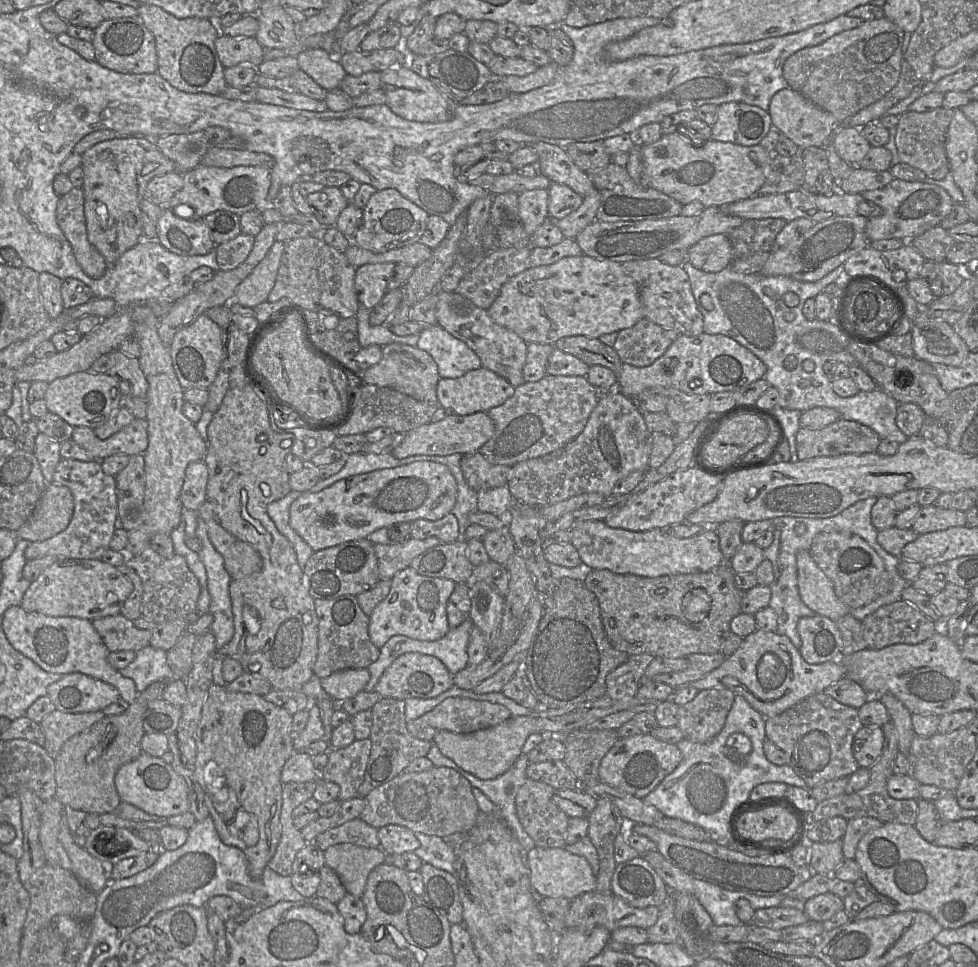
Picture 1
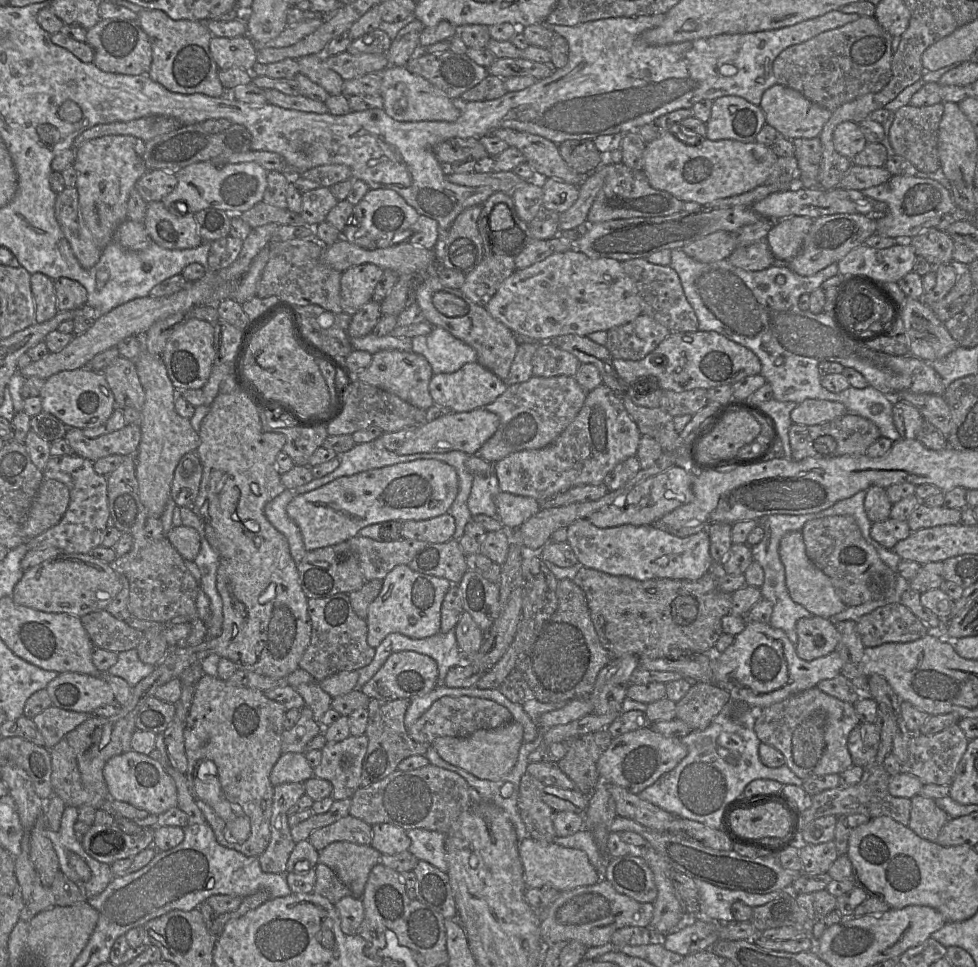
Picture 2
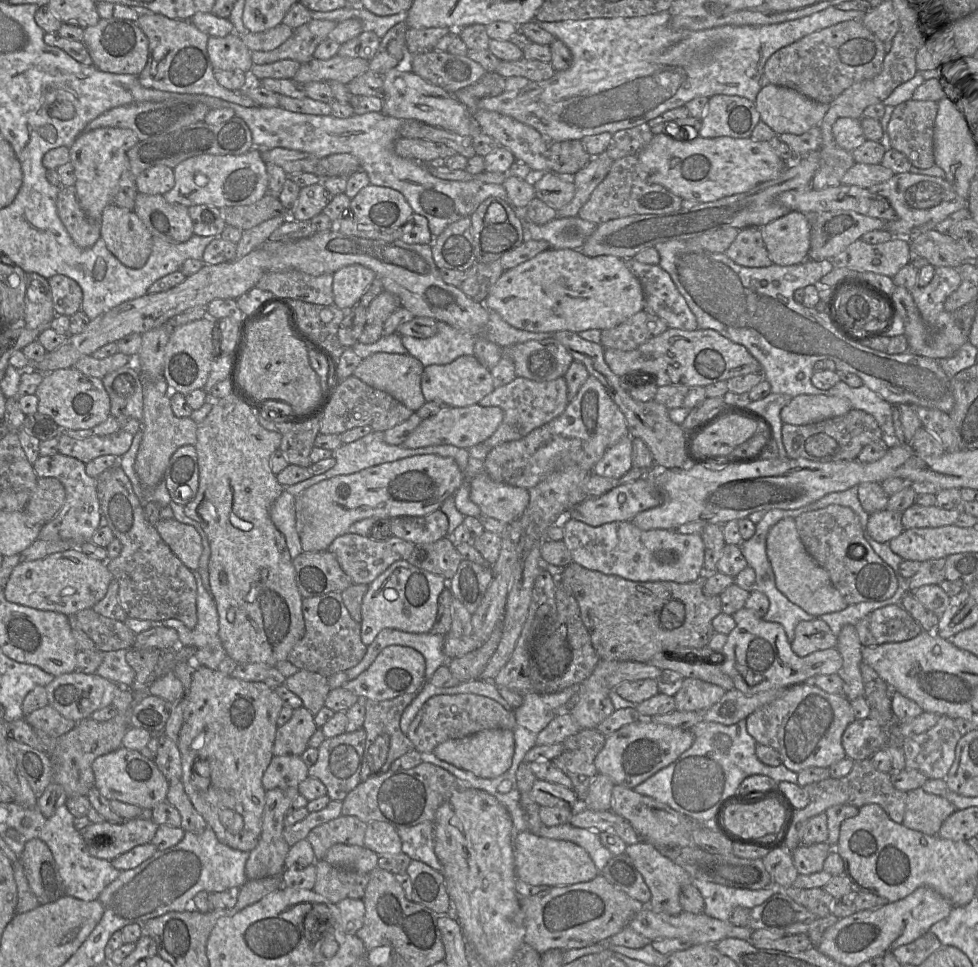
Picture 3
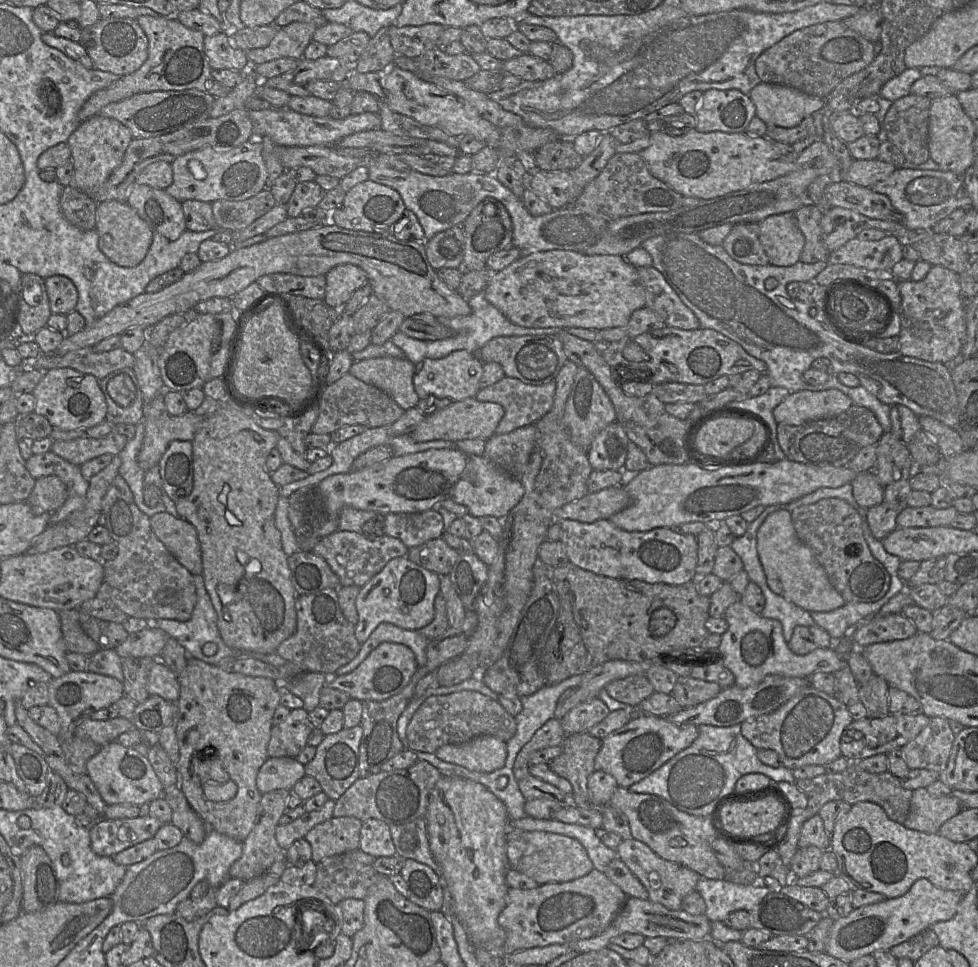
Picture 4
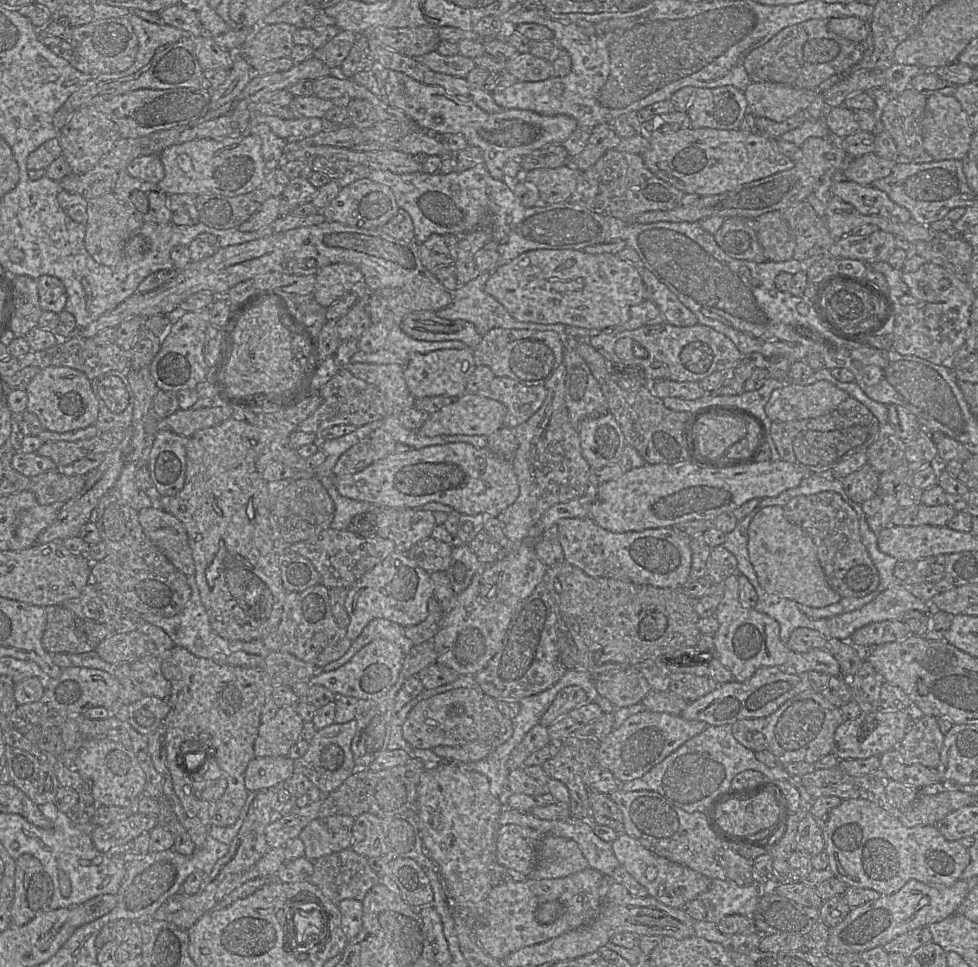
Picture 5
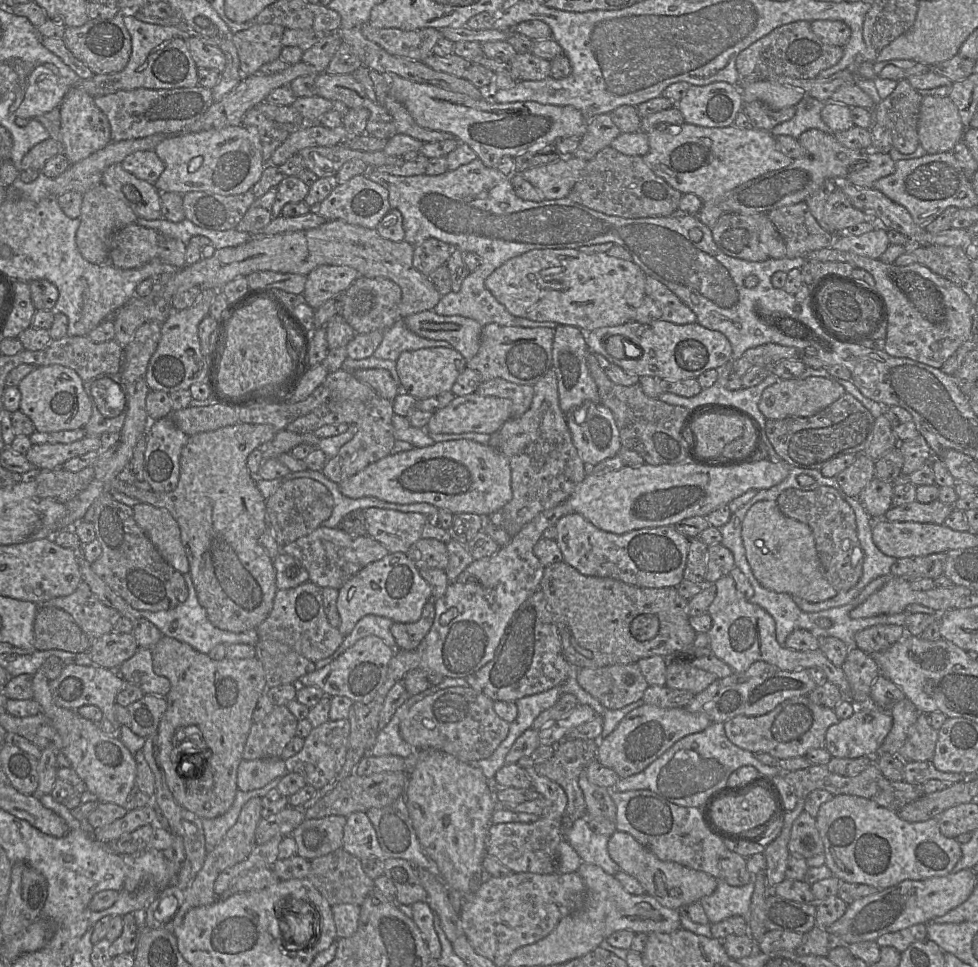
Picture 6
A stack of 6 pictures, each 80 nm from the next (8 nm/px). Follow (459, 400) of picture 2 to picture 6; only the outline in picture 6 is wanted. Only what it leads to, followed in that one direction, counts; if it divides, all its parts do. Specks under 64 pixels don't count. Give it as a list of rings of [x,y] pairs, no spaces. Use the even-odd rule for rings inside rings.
[[[434,347],[404,351],[396,360],[396,370],[402,389],[416,399],[428,398],[451,391],[458,376],[466,368],[466,359],[453,347]]]

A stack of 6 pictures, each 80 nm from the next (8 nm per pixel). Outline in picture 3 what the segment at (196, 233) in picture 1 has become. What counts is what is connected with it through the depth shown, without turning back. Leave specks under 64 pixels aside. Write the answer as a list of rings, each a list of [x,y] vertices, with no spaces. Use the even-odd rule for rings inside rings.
[[[138,192],[133,210],[153,236],[169,243],[183,243],[194,235],[188,208],[168,203],[163,195]]]

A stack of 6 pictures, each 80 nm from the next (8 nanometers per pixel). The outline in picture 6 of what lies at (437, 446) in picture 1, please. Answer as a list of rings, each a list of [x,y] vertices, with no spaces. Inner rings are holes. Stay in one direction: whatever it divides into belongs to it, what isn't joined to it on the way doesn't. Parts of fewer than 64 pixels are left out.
[[[477,392],[455,396],[446,407],[436,411],[430,418],[426,428],[430,433],[484,433],[498,432],[510,419],[512,402],[509,399],[495,396],[483,396]]]

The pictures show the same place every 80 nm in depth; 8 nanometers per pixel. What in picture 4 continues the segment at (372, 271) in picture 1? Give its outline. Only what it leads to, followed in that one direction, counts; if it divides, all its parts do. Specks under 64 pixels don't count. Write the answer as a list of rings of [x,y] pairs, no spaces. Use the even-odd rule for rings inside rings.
[[[342,264],[332,268],[325,274],[326,291],[324,302],[340,310],[352,294],[367,283],[366,273],[353,264]]]

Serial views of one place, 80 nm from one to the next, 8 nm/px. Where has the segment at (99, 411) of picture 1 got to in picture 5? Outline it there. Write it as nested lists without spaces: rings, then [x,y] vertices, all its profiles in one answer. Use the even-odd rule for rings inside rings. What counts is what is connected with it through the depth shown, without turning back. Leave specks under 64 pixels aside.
[[[49,366],[40,369],[25,389],[27,393],[26,410],[39,419],[44,430],[64,433],[94,425],[99,412],[98,400],[93,392],[91,380],[76,369],[63,366]]]

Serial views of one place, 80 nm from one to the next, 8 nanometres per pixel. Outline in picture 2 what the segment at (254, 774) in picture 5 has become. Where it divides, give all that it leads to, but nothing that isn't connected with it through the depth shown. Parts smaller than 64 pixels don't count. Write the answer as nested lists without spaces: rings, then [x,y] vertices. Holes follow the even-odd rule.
[[[301,753],[282,754],[274,765],[270,782],[275,787],[287,783],[305,783],[314,777],[313,769]]]

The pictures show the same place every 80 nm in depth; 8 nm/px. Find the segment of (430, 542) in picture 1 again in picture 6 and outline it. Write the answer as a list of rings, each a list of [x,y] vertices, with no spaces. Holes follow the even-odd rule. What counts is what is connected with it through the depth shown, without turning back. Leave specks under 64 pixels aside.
[[[320,526],[310,534],[281,547],[281,552],[297,559],[309,573],[309,581],[321,588],[340,589],[368,564],[381,560],[389,551],[370,536],[352,536],[338,528]]]

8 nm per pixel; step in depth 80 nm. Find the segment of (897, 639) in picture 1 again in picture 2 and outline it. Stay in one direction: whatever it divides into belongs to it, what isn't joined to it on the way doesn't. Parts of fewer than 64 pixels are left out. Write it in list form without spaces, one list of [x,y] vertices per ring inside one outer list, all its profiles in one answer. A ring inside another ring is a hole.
[[[900,602],[879,607],[862,616],[856,626],[864,647],[912,642],[931,631]]]

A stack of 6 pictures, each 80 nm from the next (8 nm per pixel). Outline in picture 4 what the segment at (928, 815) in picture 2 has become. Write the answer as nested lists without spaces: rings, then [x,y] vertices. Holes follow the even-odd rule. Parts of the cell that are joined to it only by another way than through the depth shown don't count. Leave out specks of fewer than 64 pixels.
[[[917,788],[912,790],[909,812],[902,824],[908,829],[937,833],[944,822],[962,809],[955,796],[932,796],[926,788]]]

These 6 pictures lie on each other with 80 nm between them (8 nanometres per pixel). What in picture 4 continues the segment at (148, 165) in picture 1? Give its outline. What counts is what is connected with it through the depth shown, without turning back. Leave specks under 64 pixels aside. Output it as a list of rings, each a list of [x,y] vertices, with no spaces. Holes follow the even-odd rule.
[[[94,115],[81,122],[70,135],[70,148],[74,173],[70,186],[86,195],[94,195],[121,164],[125,151],[133,140],[131,131],[118,120],[103,115]]]

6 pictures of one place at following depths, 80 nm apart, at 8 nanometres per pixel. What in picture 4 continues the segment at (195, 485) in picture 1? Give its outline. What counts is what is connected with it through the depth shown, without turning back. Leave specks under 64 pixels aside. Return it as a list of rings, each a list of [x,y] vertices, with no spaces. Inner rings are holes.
[[[172,441],[158,463],[162,487],[173,501],[182,501],[193,490],[193,451],[190,441]]]

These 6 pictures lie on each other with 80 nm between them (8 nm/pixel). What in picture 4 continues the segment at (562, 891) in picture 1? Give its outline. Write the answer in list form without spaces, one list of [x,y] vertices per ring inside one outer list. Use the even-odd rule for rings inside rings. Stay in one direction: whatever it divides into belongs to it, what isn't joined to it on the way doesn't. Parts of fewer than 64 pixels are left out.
[[[524,831],[524,841],[526,842],[524,854],[521,857],[517,867],[510,869],[517,869],[537,882],[539,885],[572,881],[589,874],[594,869],[592,861],[590,860],[586,850],[574,838],[543,831]]]

